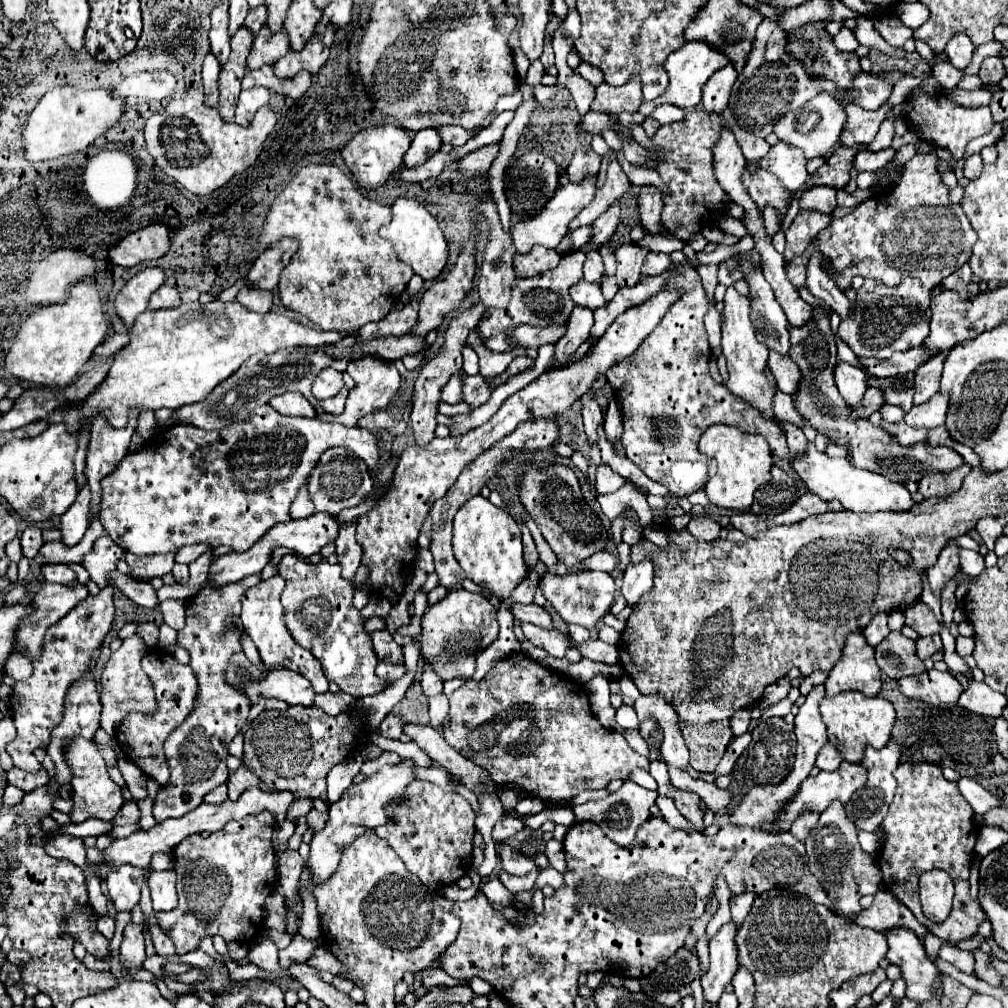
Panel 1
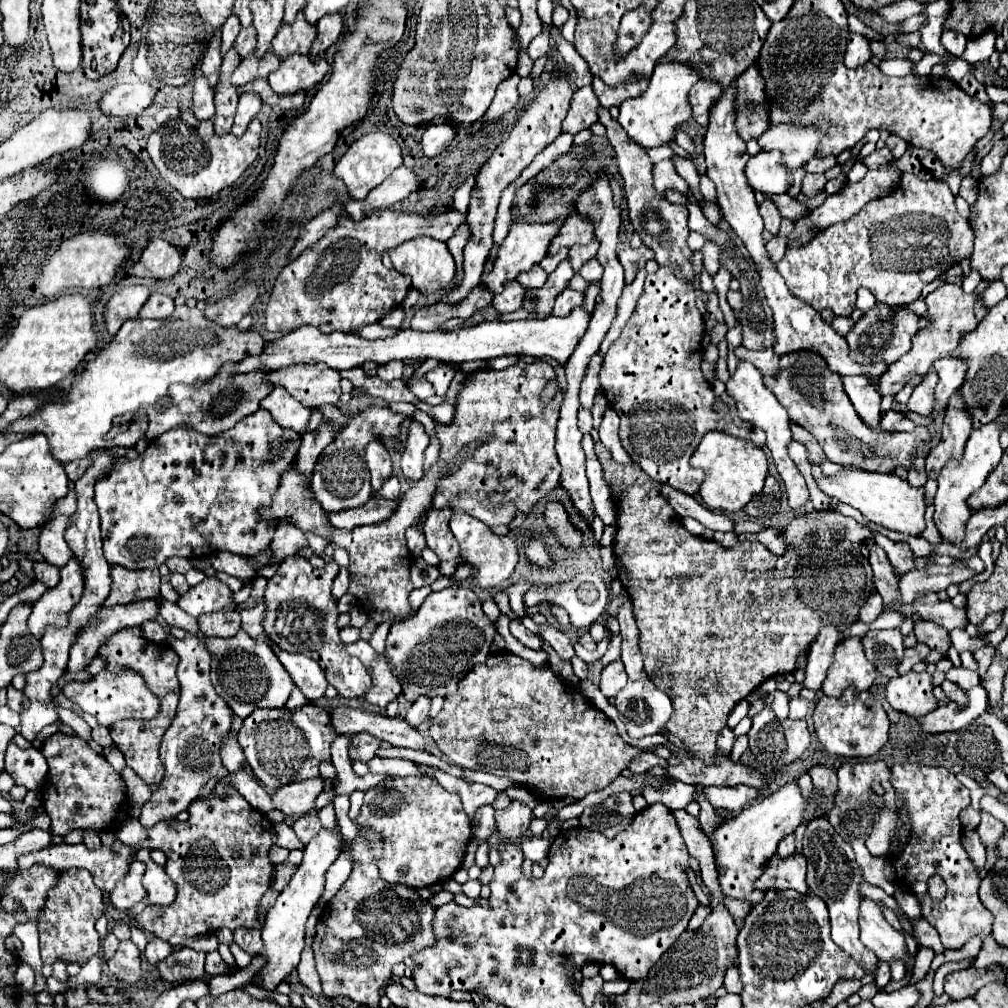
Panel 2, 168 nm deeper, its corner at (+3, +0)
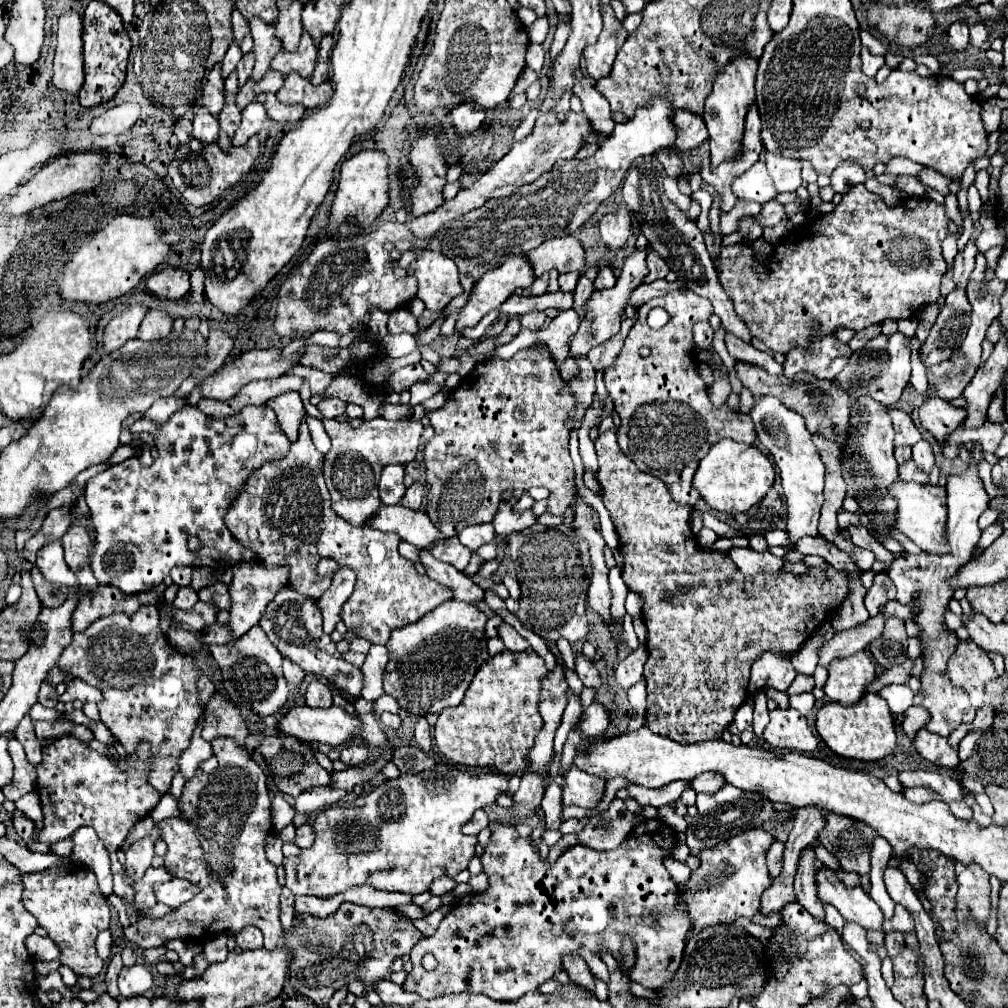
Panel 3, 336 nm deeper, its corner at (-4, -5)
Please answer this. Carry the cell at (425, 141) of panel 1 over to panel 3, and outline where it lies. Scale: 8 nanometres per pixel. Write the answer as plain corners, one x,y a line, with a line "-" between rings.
465,102
457,108
453,108
449,112
449,116
451,116
451,124
453,124
455,134
459,138
463,138
467,134
473,134
481,126
481,122
485,120
485,110
477,110
473,104

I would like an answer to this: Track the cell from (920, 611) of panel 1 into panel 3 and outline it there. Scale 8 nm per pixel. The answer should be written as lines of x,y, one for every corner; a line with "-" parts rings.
967,640
959,642
959,648
947,662
947,674
953,684
961,686
969,694
975,708
983,706
985,682
997,678
991,658
975,642

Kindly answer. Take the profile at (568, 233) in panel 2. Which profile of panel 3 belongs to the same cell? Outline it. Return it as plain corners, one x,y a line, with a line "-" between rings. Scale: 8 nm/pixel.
571,236
551,238
545,240
541,246
533,248
529,260
533,264
535,276
541,276
551,268
559,272
571,272
571,270
579,272
585,268
585,250
577,238

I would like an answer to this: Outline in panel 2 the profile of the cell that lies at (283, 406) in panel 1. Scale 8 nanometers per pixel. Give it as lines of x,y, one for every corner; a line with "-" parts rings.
280,385
262,399
260,407
268,409
280,427
290,427
296,433
302,433
310,419
310,409
302,409
302,405
296,403
296,399
292,399
292,395
288,395

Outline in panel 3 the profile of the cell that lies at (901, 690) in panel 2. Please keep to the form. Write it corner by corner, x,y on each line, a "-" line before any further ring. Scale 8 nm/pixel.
903,684
903,686
887,686
879,692
879,696
883,696
891,708
891,712
895,716
903,714
909,706
913,706
913,690

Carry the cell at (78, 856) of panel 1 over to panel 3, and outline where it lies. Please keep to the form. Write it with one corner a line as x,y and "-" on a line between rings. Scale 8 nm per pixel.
37,791
30,792
29,794
21,797
14,804
16,808
22,810
23,813
25,813
28,817
31,817
31,819
35,822
33,834
31,834
31,838
27,840
27,846
31,846
31,844
35,844
35,842
39,840
39,832
41,832
41,829
43,827
43,815
39,794
37,794

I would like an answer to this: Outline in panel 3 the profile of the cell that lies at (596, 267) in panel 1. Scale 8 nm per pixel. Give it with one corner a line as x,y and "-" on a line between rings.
603,266
603,268
599,268
599,274
597,274
597,278
595,278
595,288
597,290
605,290
605,288
611,288
613,284
615,284
615,274
613,274
613,270
609,268
609,266

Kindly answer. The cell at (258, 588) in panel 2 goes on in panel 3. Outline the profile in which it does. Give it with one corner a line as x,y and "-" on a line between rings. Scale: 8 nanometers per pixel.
255,625
247,634
241,636
241,640
233,644
213,644
209,648
209,654
217,662
221,676
223,676
223,690
227,698
241,710
257,714
257,716
271,716
281,712
289,702
289,686
281,670
283,656
279,650
271,644
267,634

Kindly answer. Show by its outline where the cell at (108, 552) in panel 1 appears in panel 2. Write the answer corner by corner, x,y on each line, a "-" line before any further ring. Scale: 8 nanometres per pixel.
70,559
60,569
60,583
48,589
34,605
28,617
28,629
36,639
42,639
48,625
66,627
68,611
78,603
84,591
84,573
78,559

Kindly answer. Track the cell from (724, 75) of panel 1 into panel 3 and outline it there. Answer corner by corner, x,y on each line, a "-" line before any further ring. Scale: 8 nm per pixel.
677,110
675,124
679,126
679,136
675,142
677,150
697,148
701,142
705,142
709,138
703,116
695,116
693,112
687,112
687,110

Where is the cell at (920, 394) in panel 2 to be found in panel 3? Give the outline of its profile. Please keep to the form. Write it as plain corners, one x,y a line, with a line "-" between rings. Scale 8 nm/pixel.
929,398
919,408
921,426
927,428
939,442
943,442
945,436
951,434
963,422
963,416
965,416
963,408
953,408
943,398

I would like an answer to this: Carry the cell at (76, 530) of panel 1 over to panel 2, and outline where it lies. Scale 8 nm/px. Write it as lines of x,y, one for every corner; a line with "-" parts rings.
54,517
42,529
38,537
38,553
54,567
64,567
72,557
70,547
64,543
64,531
68,527
68,517

